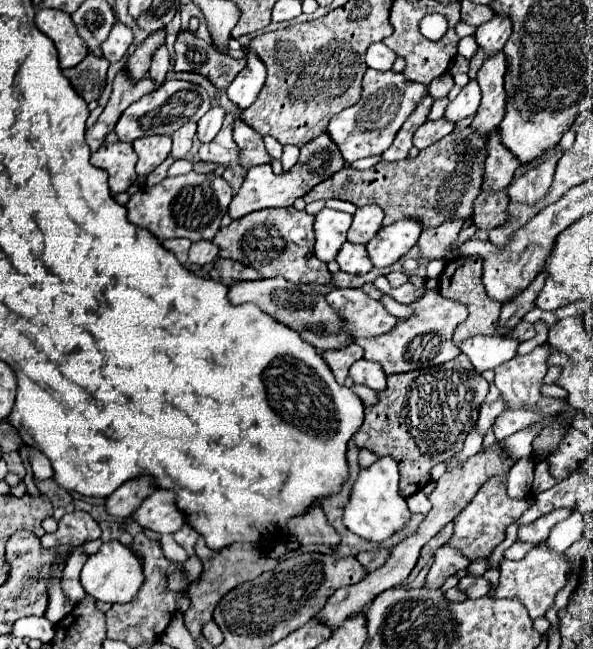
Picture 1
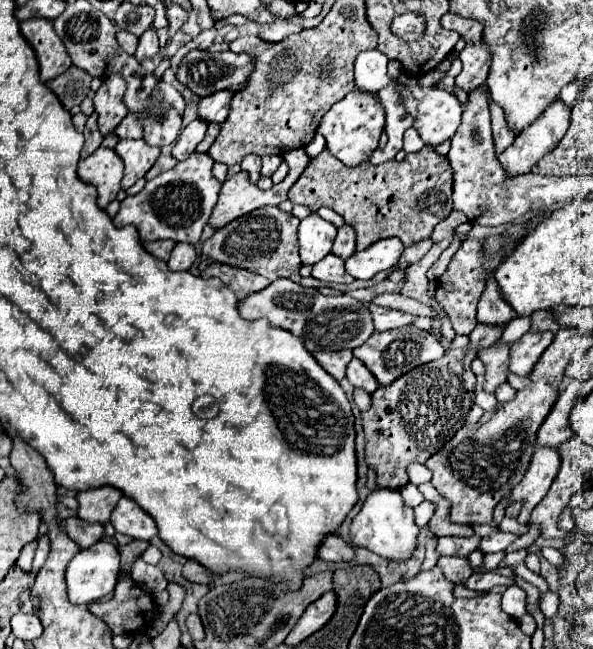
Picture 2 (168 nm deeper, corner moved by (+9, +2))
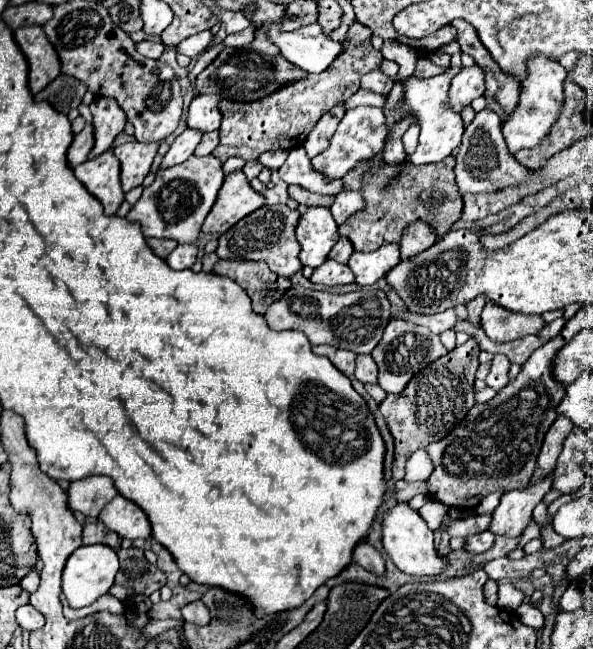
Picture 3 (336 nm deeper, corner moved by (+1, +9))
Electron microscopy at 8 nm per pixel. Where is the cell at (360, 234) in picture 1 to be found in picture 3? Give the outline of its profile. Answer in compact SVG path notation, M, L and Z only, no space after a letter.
M339 238L339 242L333 246L329 258L337 260L337 262L341 262L341 264L347 264L347 260L349 260L351 254L353 254L353 246L351 246L349 238Z

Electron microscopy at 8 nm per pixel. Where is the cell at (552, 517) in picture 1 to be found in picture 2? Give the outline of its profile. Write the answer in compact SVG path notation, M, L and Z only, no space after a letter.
M497 529L489 537L481 539L481 543L477 545L477 551L481 551L483 555L487 555L487 553L499 553L499 551L505 551L515 539L517 539L517 535L505 533L505 531Z

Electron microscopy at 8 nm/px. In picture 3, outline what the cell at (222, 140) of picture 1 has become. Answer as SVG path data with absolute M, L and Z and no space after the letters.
M205 132L197 150L195 150L195 154L197 156L207 156L217 148L217 144L219 144L219 132Z

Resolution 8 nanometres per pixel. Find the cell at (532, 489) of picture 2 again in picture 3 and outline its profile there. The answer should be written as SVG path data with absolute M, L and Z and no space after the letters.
M553 474L537 480L535 486L531 484L529 488L505 492L501 496L499 506L493 512L493 520L489 526L491 532L505 536L519 536L531 522L533 508L551 490L551 482L553 482Z

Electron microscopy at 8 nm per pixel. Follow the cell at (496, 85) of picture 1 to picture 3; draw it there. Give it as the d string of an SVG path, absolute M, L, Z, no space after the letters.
M485 108L477 112L475 120L465 128L461 148L457 154L455 176L457 176L457 186L461 194L479 194L479 192L499 192L505 188L515 188L519 184L529 182L537 174L535 170L523 166L521 162L515 160L515 156L509 154L501 134L499 116L493 110Z

